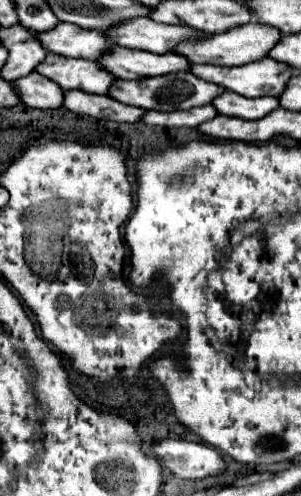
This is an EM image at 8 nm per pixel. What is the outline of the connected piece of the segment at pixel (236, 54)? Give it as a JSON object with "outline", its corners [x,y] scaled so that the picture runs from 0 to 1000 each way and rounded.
{"outline":[[[834,40],[834,48],[774,56],[767,65],[741,65],[741,69],[714,69],[694,73],[674,85],[621,85],[621,89],[595,89],[588,109],[621,113],[641,129],[721,129],[721,133],[801,133],[807,125],[854,125],[867,117],[880,117],[900,97],[934,81],[934,65],[914,60],[907,52],[887,48],[860,48],[847,40]]]}

